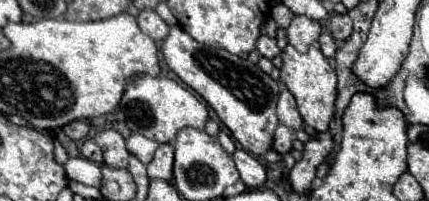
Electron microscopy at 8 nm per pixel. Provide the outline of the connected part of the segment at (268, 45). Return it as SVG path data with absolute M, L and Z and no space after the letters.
M260 36L256 48L258 48L258 52L260 52L264 58L268 58L268 60L272 60L274 56L280 54L280 48L276 46L276 38L270 38L270 36Z

